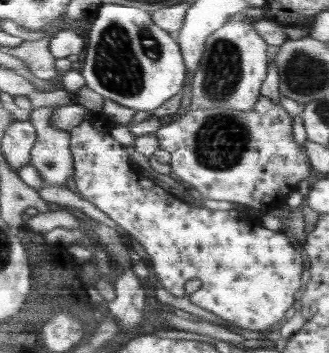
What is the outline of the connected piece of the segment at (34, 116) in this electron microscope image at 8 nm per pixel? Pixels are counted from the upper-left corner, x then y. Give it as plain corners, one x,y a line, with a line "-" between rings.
44,107
31,113
30,124
35,128
36,141
30,153
30,166
41,176
44,186
67,187
69,178
74,174
74,159
70,152
71,136
52,128
49,120
57,107

